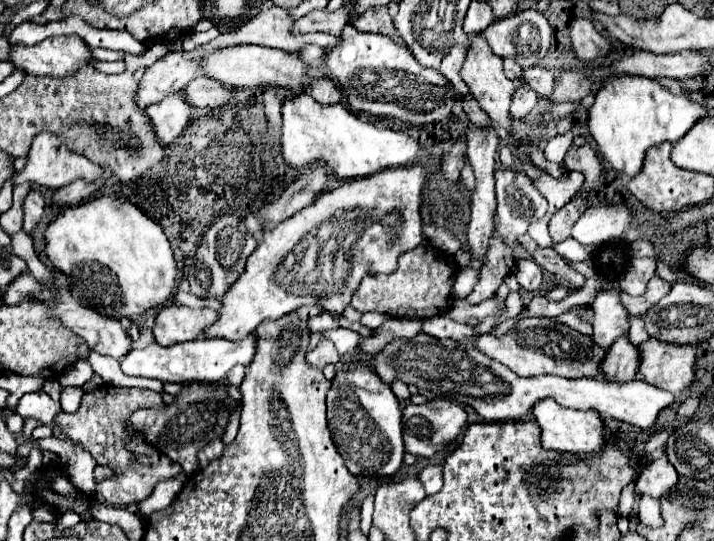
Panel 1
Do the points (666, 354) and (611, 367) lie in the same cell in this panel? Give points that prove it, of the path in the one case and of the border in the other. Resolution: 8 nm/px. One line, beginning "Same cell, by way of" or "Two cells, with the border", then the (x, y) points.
Two cells, with the border (638, 346), (638, 356), (640, 358), (640, 363), (638, 364), (637, 371), (638, 377)

